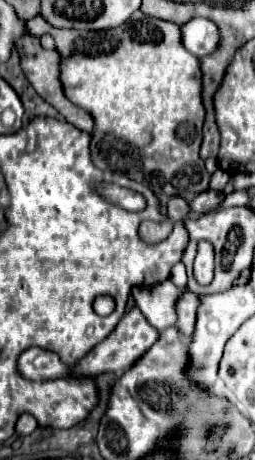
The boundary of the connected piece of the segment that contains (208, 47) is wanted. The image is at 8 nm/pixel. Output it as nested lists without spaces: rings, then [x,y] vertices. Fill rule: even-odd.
[[[203,17],[187,21],[185,25],[181,25],[181,43],[189,53],[201,59],[217,49],[219,43],[217,25]]]

